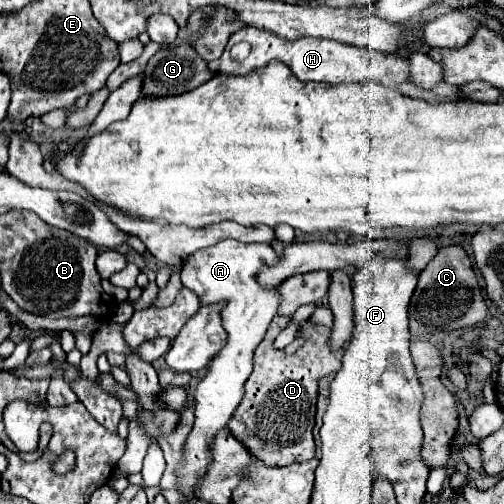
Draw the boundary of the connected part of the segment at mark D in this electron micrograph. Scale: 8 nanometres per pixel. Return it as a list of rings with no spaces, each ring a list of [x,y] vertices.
[[[275,317],[267,329],[265,339],[259,343],[255,349],[253,357],[253,373],[245,381],[245,395],[239,403],[239,407],[233,413],[233,419],[239,423],[245,423],[247,429],[243,437],[237,437],[259,461],[263,461],[269,467],[283,467],[293,461],[307,461],[315,457],[315,441],[313,441],[313,425],[315,425],[315,403],[317,403],[317,381],[327,375],[327,373],[337,373],[341,367],[341,355],[343,353],[333,353],[327,347],[329,339],[329,329],[327,327],[313,327],[309,323],[303,323],[301,327],[307,331],[307,343],[293,355],[283,355],[283,351],[273,349],[273,339],[281,329],[285,329],[289,323],[289,317]]]

